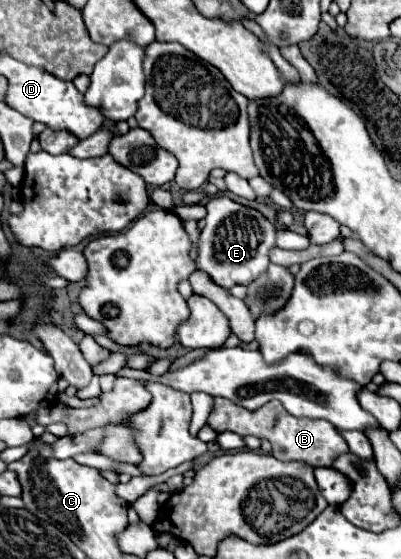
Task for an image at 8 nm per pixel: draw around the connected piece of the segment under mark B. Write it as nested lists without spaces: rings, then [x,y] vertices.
[[[213,397],[213,411],[207,419],[207,425],[215,431],[215,433],[223,433],[223,431],[233,431],[241,437],[253,435],[259,439],[267,439],[273,445],[273,455],[281,461],[301,461],[309,467],[331,467],[331,461],[343,453],[349,451],[345,439],[341,439],[341,435],[337,433],[337,429],[325,421],[325,419],[297,419],[293,415],[289,415],[281,403],[271,401],[267,405],[263,405],[259,411],[247,411],[235,403],[231,403],[229,399],[221,399],[221,397]]]

